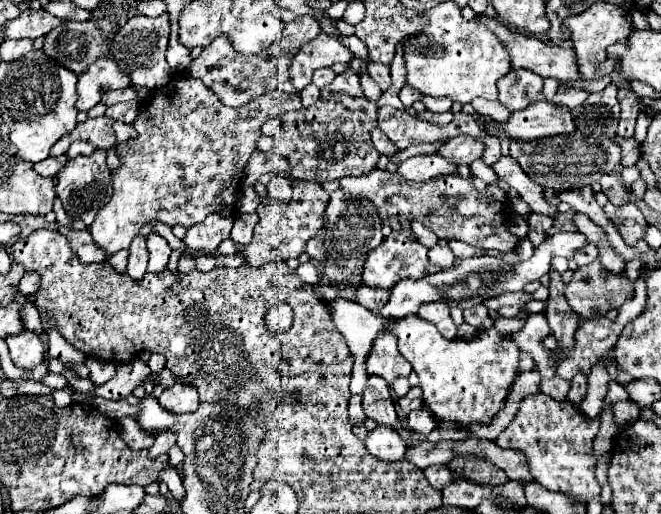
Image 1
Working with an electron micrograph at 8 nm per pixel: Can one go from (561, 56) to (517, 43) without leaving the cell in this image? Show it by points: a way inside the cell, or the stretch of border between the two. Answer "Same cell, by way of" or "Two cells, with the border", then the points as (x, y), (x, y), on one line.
Same cell, by way of (537, 59)

